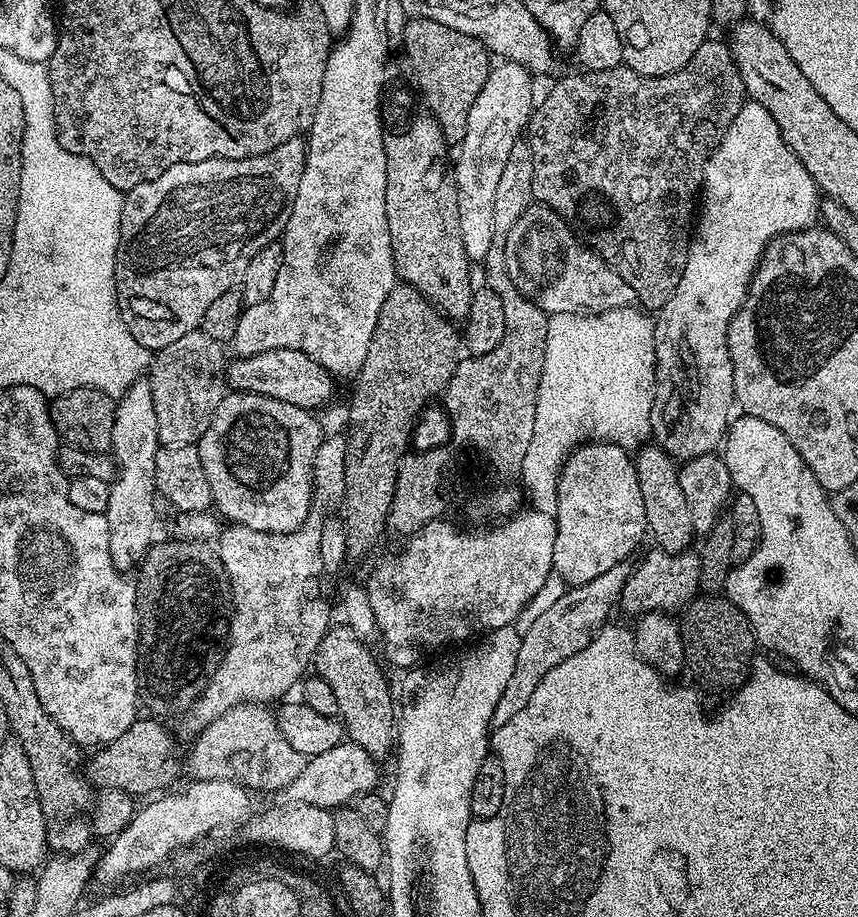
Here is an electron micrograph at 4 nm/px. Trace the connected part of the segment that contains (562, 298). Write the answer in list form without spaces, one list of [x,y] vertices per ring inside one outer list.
[[[547,206],[527,208],[522,218],[514,222],[506,250],[506,270],[514,286],[549,315],[595,314],[635,305],[634,290],[621,278],[619,271],[611,263],[608,265],[594,249],[587,248],[567,223],[571,224],[561,213]]]

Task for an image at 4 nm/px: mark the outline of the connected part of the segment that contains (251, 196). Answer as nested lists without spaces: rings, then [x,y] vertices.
[[[303,139],[287,140],[274,150],[261,156],[250,158],[210,158],[206,162],[182,162],[170,166],[170,170],[162,170],[158,178],[142,182],[134,186],[124,197],[122,218],[120,219],[120,246],[116,250],[116,301],[120,307],[120,316],[126,322],[130,334],[149,350],[159,350],[170,346],[170,342],[178,342],[186,334],[197,331],[203,321],[203,315],[209,309],[214,298],[221,297],[227,291],[235,289],[243,281],[246,266],[250,266],[250,258],[258,254],[268,244],[275,244],[284,235],[284,227],[290,218],[290,210],[294,198],[298,194],[298,182],[304,173],[304,163],[308,150]]]

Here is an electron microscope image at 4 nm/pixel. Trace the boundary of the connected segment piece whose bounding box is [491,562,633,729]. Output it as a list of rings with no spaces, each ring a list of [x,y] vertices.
[[[628,562],[610,566],[606,574],[598,574],[598,578],[590,582],[569,587],[557,601],[540,608],[541,612],[529,622],[528,629],[523,629],[518,646],[518,662],[514,662],[514,674],[510,674],[510,682],[506,682],[506,690],[502,690],[502,698],[498,698],[498,706],[494,706],[492,711],[493,729],[510,722],[510,718],[514,718],[514,714],[526,706],[538,682],[542,682],[542,678],[550,674],[558,662],[564,662],[586,647],[593,636],[609,623],[611,616],[608,615],[612,607],[617,607],[632,570],[633,565]]]

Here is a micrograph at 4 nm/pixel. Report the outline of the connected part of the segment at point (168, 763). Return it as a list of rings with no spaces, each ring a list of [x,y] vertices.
[[[136,719],[130,730],[122,734],[122,738],[114,738],[114,742],[95,749],[89,755],[92,756],[89,760],[87,757],[82,771],[93,789],[117,788],[129,792],[134,798],[148,798],[175,785],[172,783],[180,776],[180,756],[176,753],[176,740],[159,724],[159,719],[148,719],[152,720]]]

